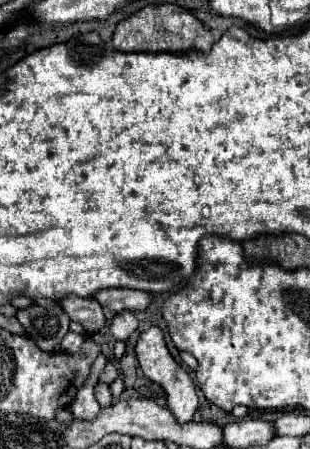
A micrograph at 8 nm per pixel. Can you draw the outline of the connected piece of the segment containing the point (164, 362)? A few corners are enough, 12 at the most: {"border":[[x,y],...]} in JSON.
{"border":[[160,327],[136,343],[142,373],[164,387],[180,423],[198,407],[190,375],[170,355]]}

